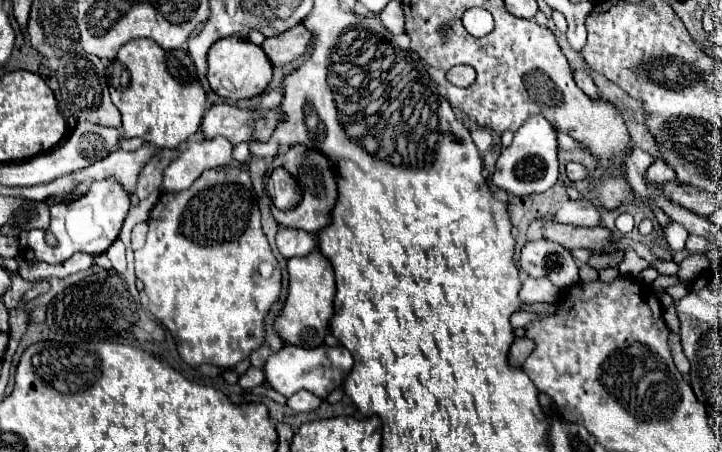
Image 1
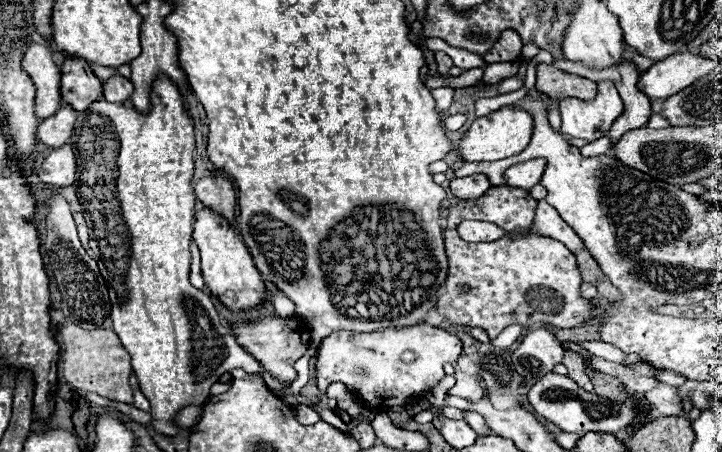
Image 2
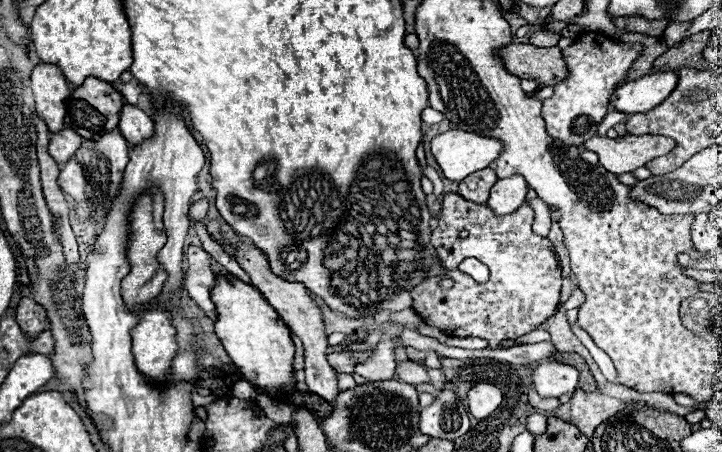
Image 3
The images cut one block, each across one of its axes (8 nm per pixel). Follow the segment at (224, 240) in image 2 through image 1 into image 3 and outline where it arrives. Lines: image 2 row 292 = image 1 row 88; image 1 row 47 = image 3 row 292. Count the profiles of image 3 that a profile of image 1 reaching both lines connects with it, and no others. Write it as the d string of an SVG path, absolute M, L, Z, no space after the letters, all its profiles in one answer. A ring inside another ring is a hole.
M218 278L216 290L212 290L212 300L216 302L218 312L216 334L244 380L252 382L254 388L260 388L270 398L282 398L296 392L292 368L294 342L290 342L290 330L276 310L264 300L260 290L240 282L238 278Z

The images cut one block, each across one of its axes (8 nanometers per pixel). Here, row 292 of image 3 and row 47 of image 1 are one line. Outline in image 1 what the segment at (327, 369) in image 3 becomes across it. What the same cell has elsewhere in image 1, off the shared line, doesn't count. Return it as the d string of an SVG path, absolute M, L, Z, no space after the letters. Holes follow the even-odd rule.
M296 24L294 28L278 34L276 38L266 38L262 50L268 54L274 66L284 66L304 56L310 46L312 34L304 28L304 24Z

